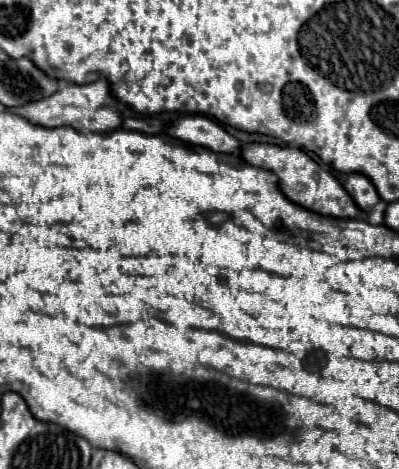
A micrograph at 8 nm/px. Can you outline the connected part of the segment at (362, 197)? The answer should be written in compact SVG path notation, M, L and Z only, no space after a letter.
M352 173L348 175L348 181L346 181L346 191L352 195L354 203L364 211L364 213L370 213L372 207L380 201L378 193L376 193L376 187L372 185L372 181L360 173Z

